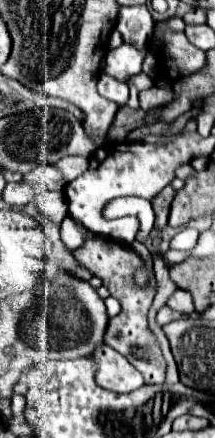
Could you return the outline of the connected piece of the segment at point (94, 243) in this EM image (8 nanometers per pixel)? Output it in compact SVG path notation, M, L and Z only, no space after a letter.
M87 234L85 244L75 250L75 258L83 266L87 266L95 276L99 276L103 280L103 286L111 292L111 296L121 302L121 312L109 320L105 332L105 344L123 354L143 374L145 384L161 384L165 380L165 360L161 356L155 336L147 326L147 310L155 296L155 280L151 280L151 284L145 290L137 290L133 284L133 274L141 266L141 260L135 256L129 244L101 240L95 234Z

